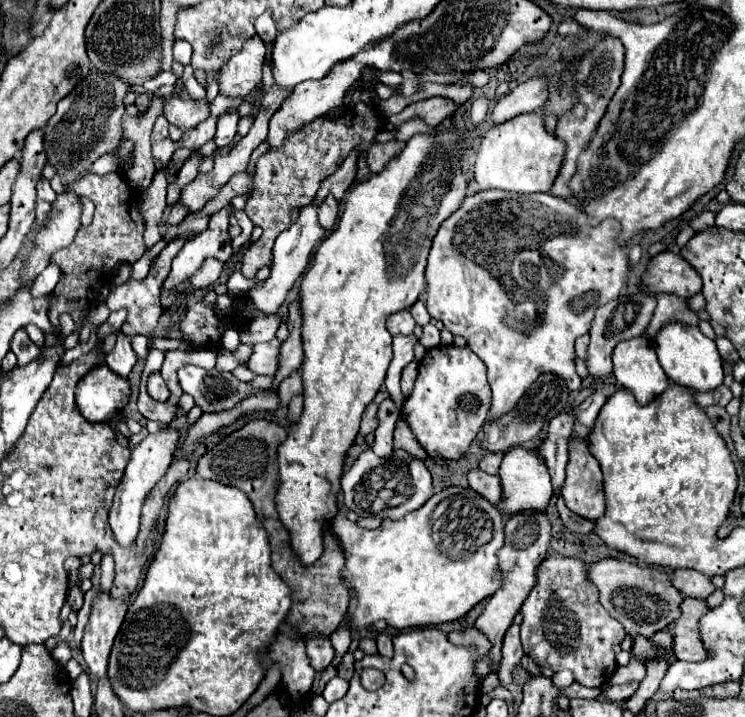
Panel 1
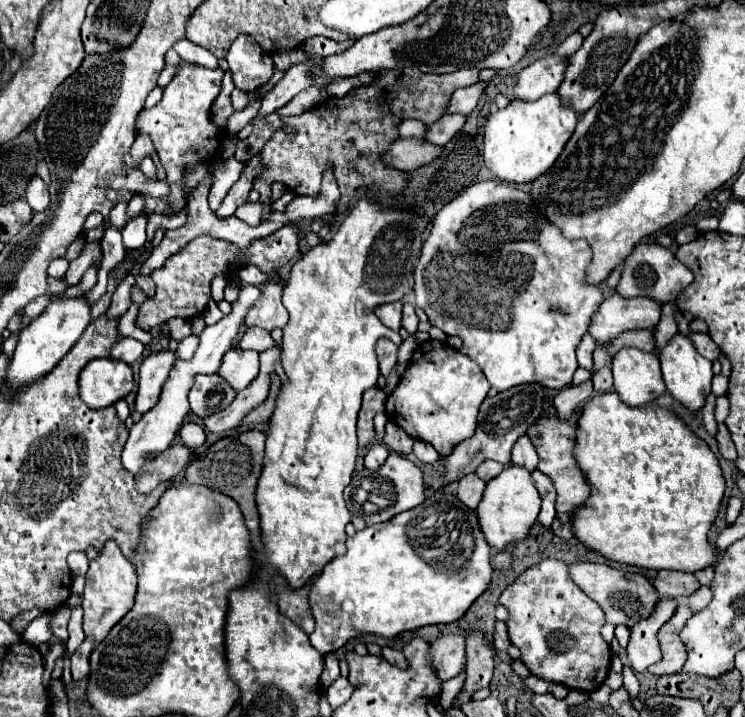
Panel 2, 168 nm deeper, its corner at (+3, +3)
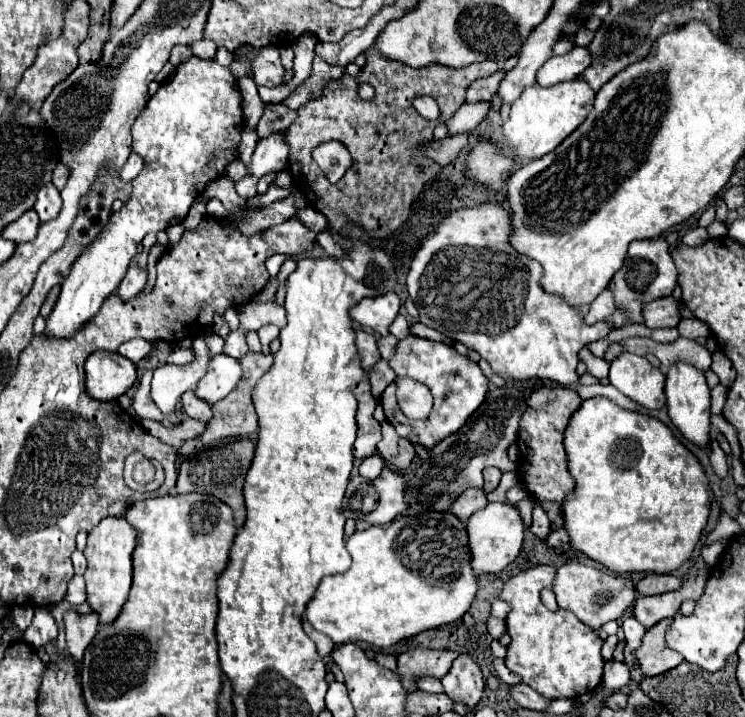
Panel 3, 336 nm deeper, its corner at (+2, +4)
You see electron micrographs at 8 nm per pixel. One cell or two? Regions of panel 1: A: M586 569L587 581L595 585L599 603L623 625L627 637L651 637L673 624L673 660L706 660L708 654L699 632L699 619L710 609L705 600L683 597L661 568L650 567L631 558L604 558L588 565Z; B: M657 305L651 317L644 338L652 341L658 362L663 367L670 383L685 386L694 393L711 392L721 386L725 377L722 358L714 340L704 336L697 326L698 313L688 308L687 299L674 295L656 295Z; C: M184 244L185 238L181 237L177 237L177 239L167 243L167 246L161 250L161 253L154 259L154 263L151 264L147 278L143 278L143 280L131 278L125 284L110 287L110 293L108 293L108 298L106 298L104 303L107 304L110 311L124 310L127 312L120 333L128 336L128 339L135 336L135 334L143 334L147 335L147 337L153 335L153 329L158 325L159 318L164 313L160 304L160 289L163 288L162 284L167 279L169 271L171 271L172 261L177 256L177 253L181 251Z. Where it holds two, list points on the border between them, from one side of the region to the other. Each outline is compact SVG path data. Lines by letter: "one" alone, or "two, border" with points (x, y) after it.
A: two, border (683, 597), (678, 606), (679, 615), (673, 623)
B: two, border (696, 325), (671, 321), (656, 334), (653, 341)
C: one

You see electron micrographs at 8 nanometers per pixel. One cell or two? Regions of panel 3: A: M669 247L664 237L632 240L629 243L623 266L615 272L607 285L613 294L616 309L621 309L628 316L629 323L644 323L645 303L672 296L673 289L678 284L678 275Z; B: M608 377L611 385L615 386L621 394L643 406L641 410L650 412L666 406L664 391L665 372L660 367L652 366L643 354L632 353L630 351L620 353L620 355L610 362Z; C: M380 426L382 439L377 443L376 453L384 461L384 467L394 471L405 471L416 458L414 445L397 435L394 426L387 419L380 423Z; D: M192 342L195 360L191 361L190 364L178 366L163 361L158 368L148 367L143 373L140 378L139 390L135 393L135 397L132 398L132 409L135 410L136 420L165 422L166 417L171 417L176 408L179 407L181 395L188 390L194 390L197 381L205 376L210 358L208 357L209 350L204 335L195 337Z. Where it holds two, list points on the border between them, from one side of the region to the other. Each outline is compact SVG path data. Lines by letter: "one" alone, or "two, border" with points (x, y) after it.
A: one
B: one
C: one
D: two, border (154, 369), (149, 383), (149, 394), (152, 401), (165, 417)

